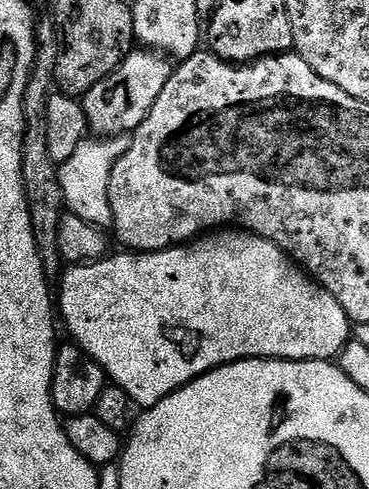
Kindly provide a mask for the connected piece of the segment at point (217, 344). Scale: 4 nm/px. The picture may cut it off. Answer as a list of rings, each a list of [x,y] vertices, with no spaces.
[[[223,228],[218,232],[207,232],[202,236],[178,246],[170,246],[168,250],[149,250],[146,252],[122,252],[104,256],[98,262],[85,262],[64,269],[61,274],[63,283],[57,286],[57,314],[67,325],[71,333],[70,341],[81,347],[107,374],[114,385],[121,387],[141,408],[156,406],[162,398],[168,398],[175,390],[179,390],[188,382],[195,381],[203,374],[208,374],[220,366],[229,366],[232,362],[241,362],[253,358],[264,360],[290,360],[293,362],[326,362],[338,359],[339,354],[353,338],[353,323],[348,318],[345,308],[337,304],[334,296],[316,283],[315,279],[293,261],[287,251],[277,248],[269,240],[256,234],[250,234],[242,228]]]

